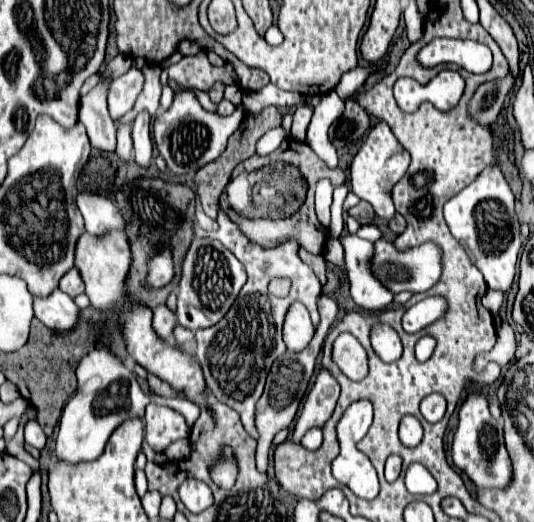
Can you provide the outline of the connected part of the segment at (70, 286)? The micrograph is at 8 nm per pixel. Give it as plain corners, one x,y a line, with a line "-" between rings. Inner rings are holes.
70,269
62,279
60,279
60,285
58,285
64,293
68,293
70,297
76,297
80,293
84,293
84,283
82,283
82,277
78,275
78,269

